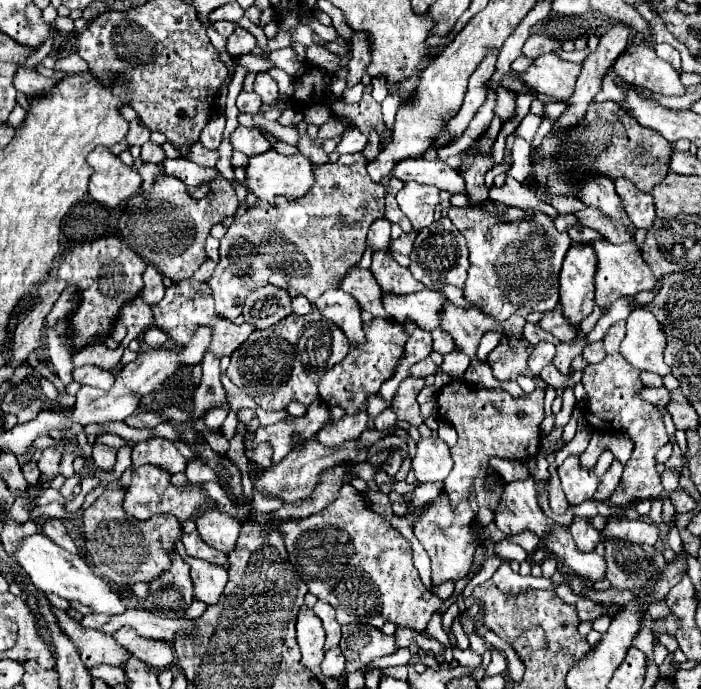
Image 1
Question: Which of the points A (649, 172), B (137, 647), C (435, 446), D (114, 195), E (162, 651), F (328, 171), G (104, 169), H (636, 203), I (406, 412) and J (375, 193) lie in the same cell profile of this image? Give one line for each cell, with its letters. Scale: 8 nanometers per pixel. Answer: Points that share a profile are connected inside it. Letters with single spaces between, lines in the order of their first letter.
A
B E
C
D G
F J
H
I

